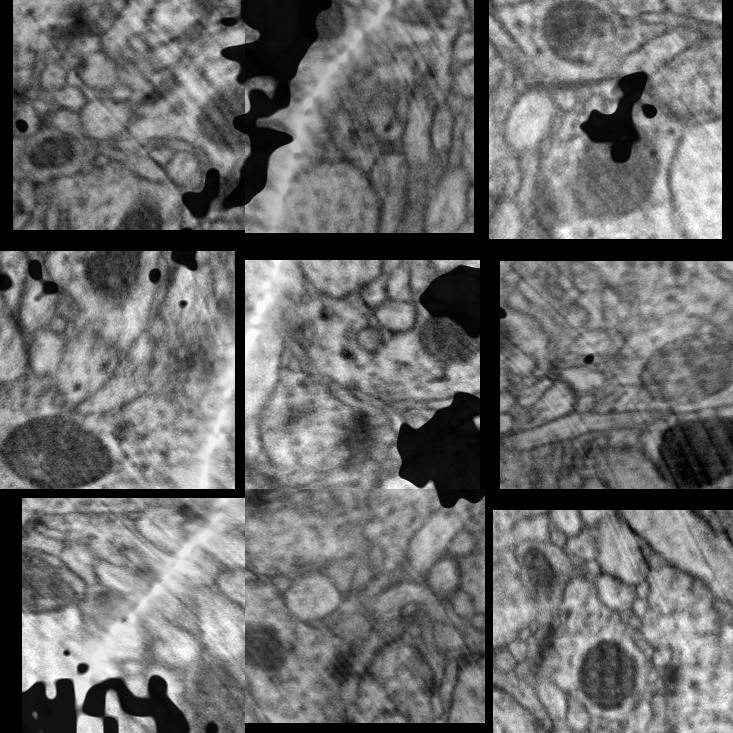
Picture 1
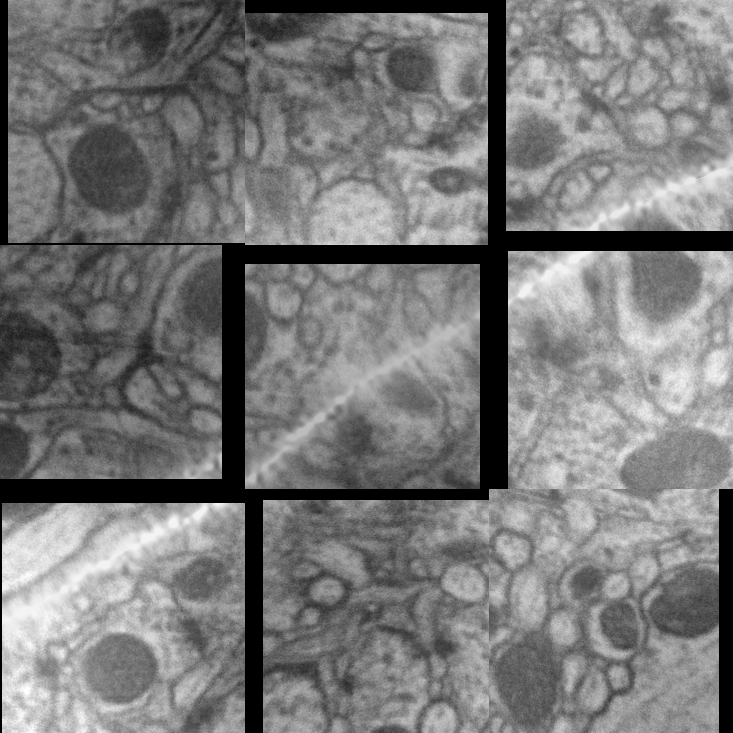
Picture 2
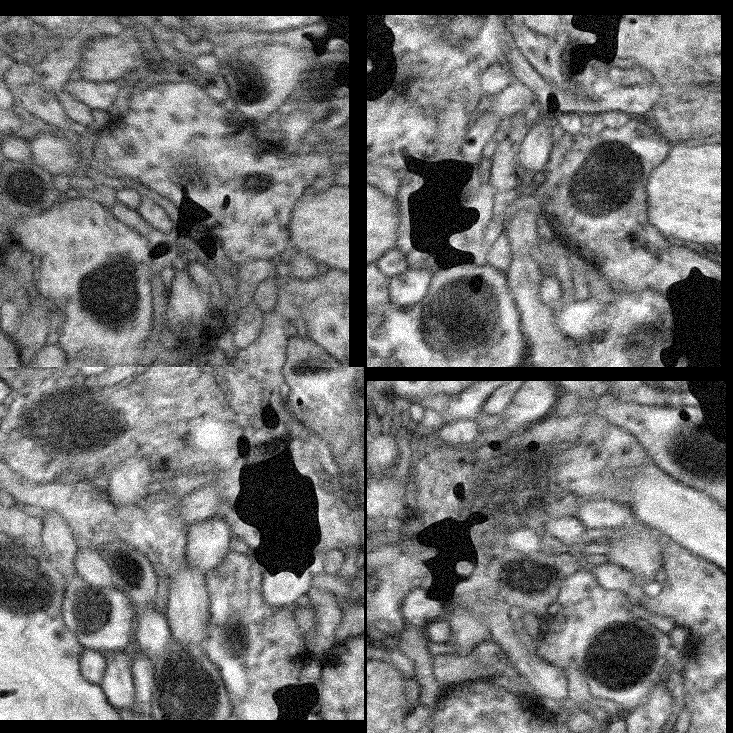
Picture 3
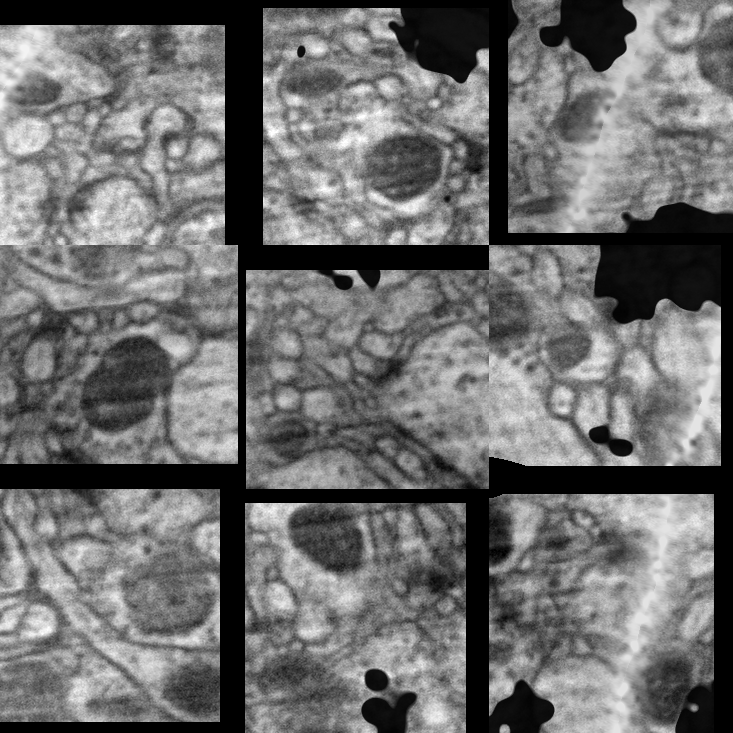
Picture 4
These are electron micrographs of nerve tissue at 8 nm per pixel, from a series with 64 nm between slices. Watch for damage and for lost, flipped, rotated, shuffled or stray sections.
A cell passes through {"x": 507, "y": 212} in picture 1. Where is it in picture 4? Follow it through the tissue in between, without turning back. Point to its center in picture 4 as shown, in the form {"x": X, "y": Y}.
{"x": 34, "y": 457}

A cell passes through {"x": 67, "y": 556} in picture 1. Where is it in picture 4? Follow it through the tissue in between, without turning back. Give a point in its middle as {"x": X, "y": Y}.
{"x": 548, "y": 274}

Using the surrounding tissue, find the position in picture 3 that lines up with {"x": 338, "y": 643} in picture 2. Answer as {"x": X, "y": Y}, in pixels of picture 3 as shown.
{"x": 414, "y": 668}

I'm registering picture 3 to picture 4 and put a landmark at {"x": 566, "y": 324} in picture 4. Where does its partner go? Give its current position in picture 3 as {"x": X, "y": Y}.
{"x": 87, "y": 588}

